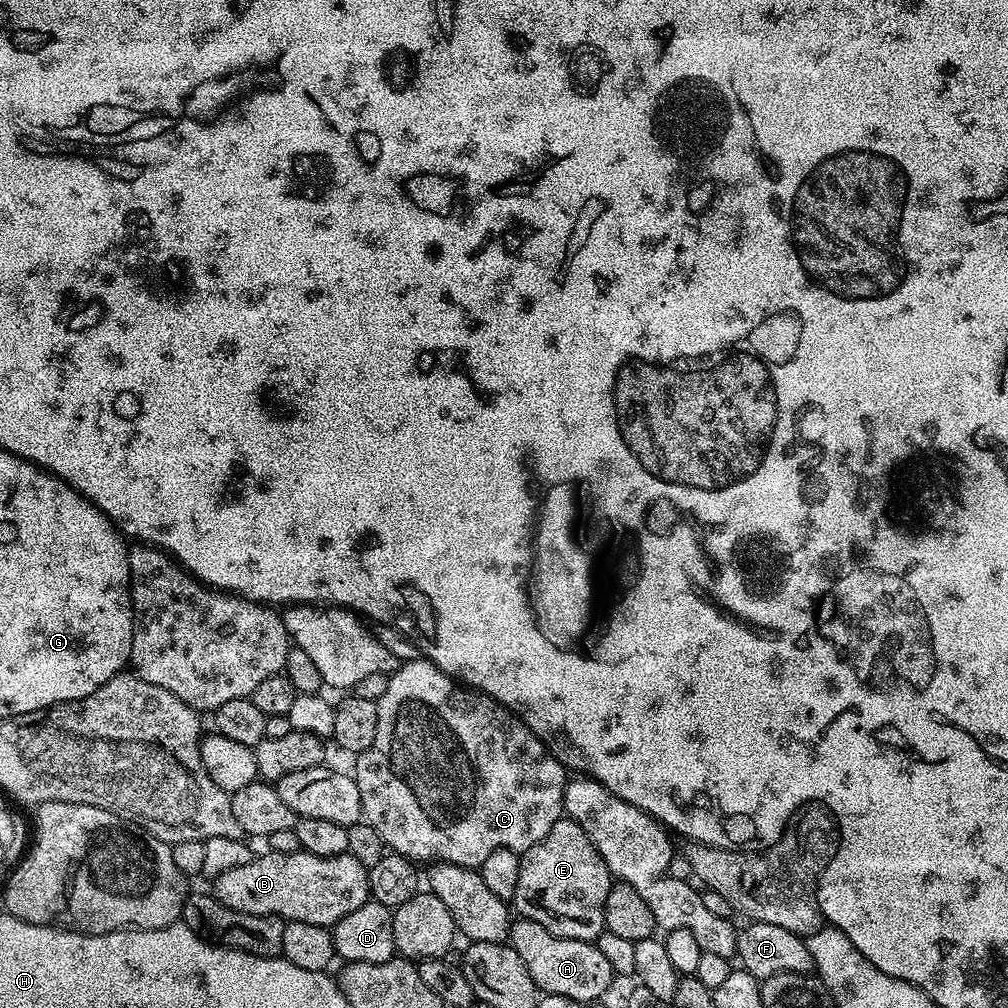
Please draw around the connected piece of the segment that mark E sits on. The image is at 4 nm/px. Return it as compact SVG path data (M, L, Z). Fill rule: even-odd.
M562 818L554 822L554 826L550 826L550 834L546 834L546 838L534 842L534 846L530 846L520 856L518 890L514 890L511 903L520 911L519 915L523 919L538 922L538 926L546 926L546 930L550 930L555 936L592 942L605 931L604 907L613 883L612 873L602 854L598 854L594 842L590 842L590 838L586 836L586 830L582 830L578 822Z

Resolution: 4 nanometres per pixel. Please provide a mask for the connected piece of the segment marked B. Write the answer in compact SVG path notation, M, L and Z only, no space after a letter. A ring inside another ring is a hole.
M303 850L294 854L265 851L263 855L253 855L246 866L226 870L211 885L211 895L218 903L242 914L279 916L285 922L310 922L328 928L370 898L368 868L349 851L337 856L319 856Z

